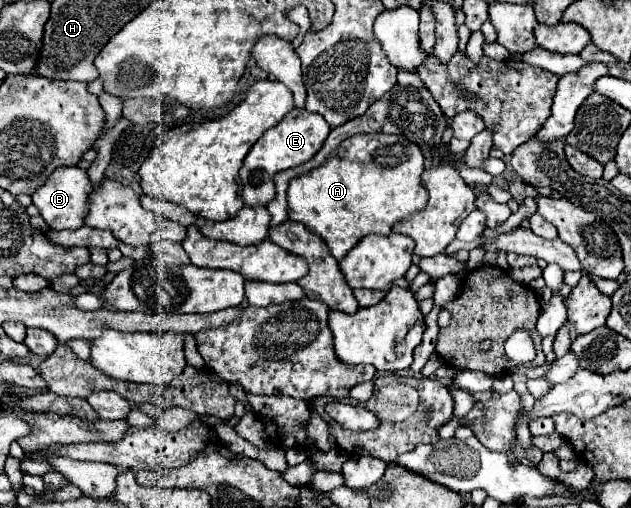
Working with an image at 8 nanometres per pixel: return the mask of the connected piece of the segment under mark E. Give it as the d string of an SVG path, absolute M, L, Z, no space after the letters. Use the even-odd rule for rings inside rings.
M291 110L277 126L269 128L251 148L247 158L243 160L243 166L239 170L241 178L241 196L245 206L267 206L275 198L275 182L273 176L277 172L295 168L307 160L311 160L323 146L325 138L329 136L331 128L321 120L321 116L309 112L309 110Z

